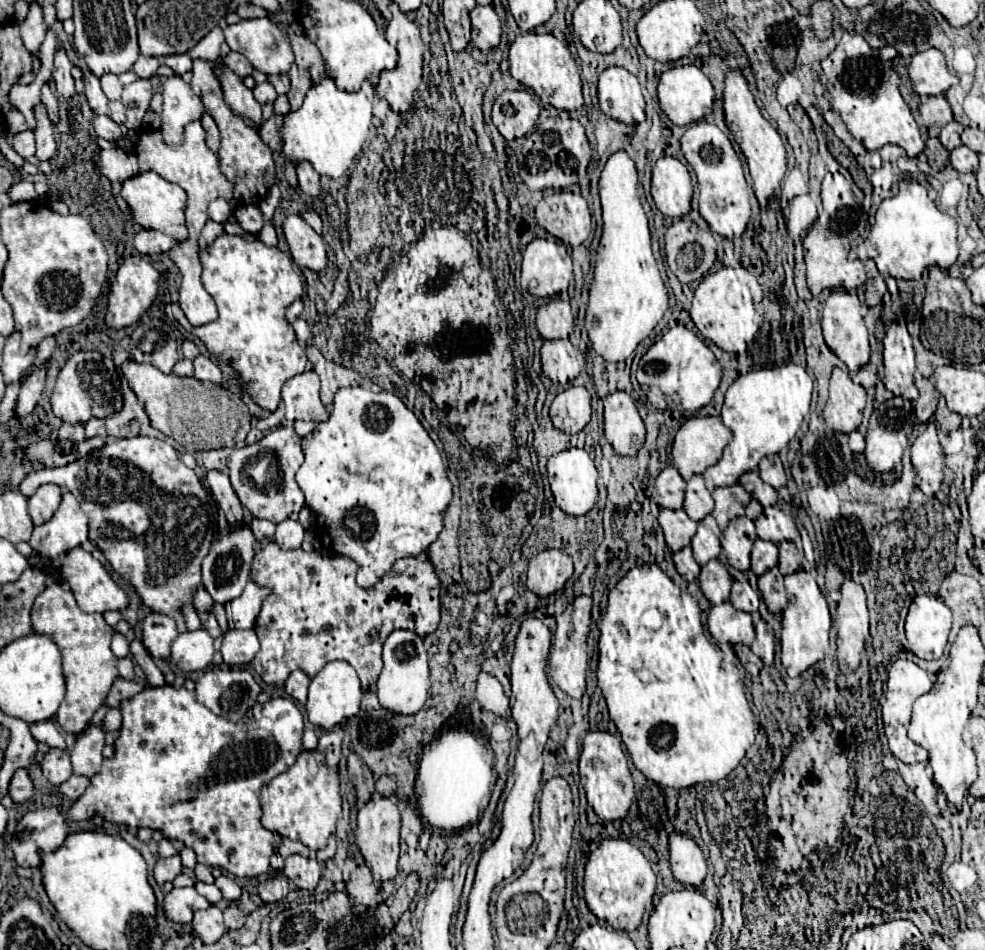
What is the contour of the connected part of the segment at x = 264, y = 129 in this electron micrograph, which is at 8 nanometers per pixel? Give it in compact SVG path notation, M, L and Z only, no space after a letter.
M272 115L268 121L264 121L260 125L260 137L262 141L276 153L280 153L284 157L284 151L282 151L282 139L280 139L280 127L282 127L283 116Z

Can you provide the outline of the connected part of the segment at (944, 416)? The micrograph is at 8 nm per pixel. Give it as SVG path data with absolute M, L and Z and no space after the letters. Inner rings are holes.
M940 399L938 409L936 409L934 417L936 417L936 423L938 423L938 427L940 427L940 431L942 431L942 433L956 431L956 429L960 427L960 421L962 421L962 417L960 417L960 415L956 415L956 413L948 411L948 407L946 407L946 401L944 401L944 399Z

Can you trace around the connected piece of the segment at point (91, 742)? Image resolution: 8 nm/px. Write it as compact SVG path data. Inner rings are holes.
M92 725L88 731L84 731L82 737L78 737L70 757L72 757L72 771L76 775L94 777L100 771L100 765L104 761L102 749L106 745L106 733L102 725Z

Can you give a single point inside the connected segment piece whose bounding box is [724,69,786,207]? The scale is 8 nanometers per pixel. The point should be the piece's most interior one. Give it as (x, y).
(764, 151)

